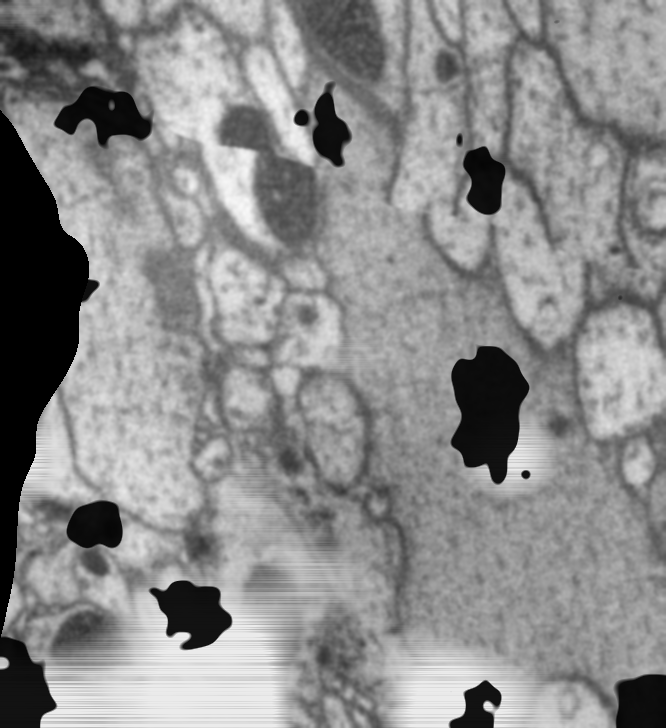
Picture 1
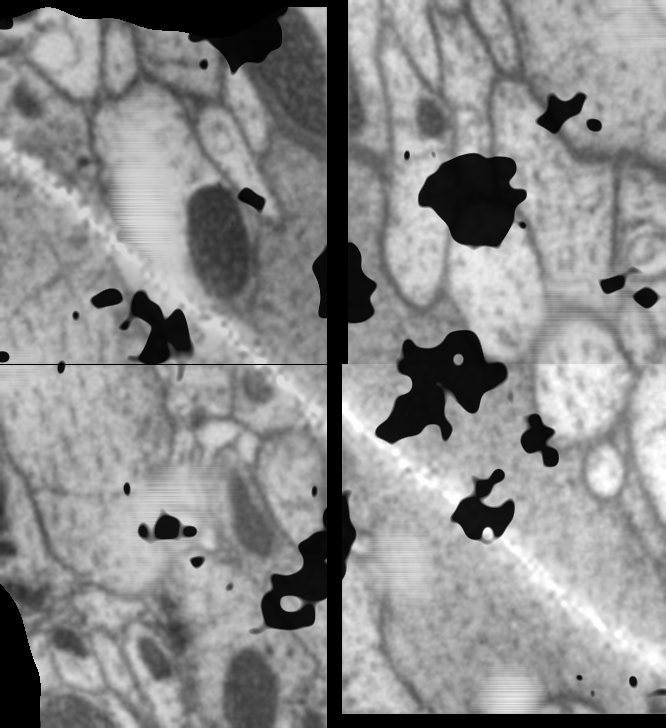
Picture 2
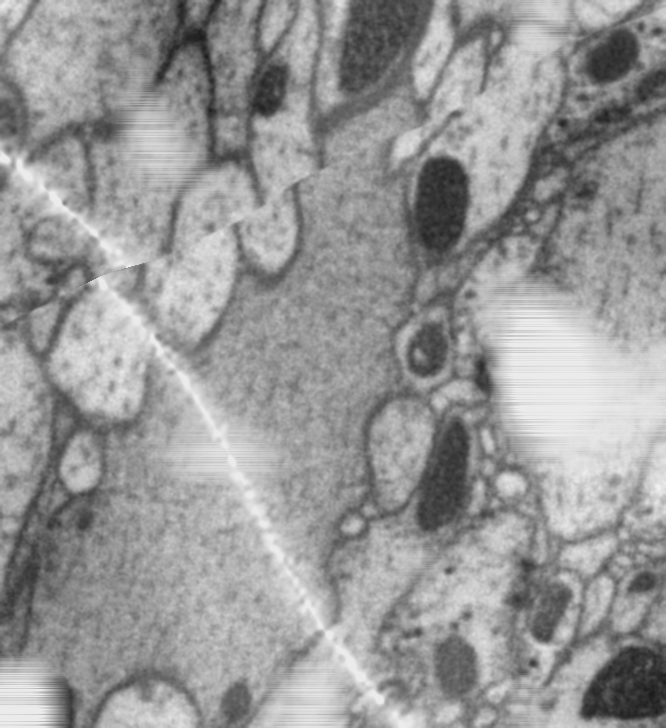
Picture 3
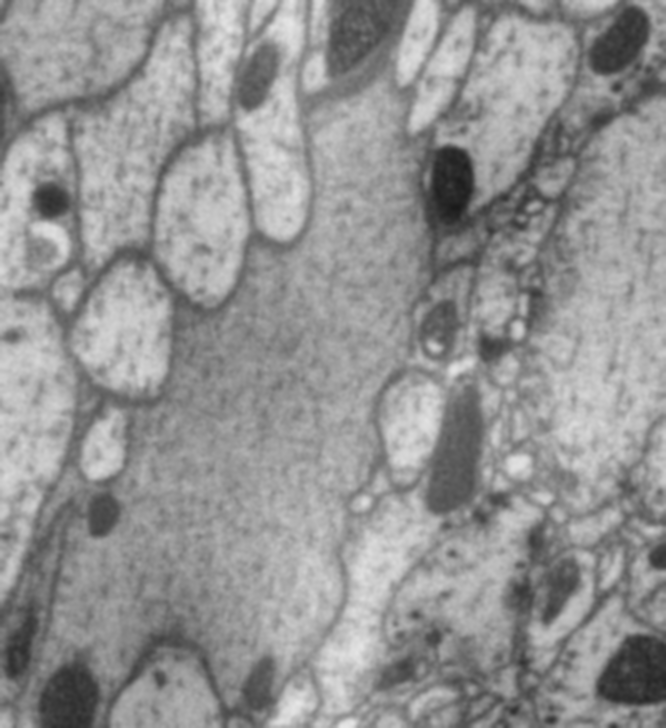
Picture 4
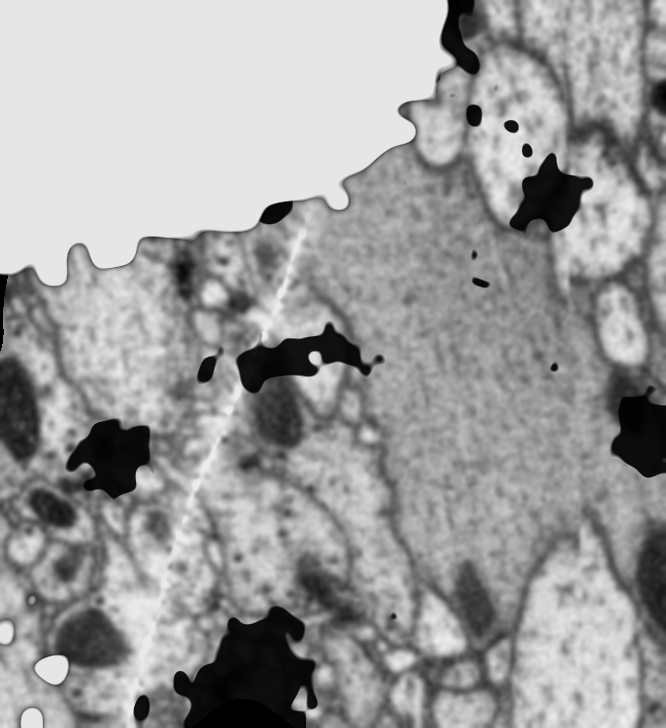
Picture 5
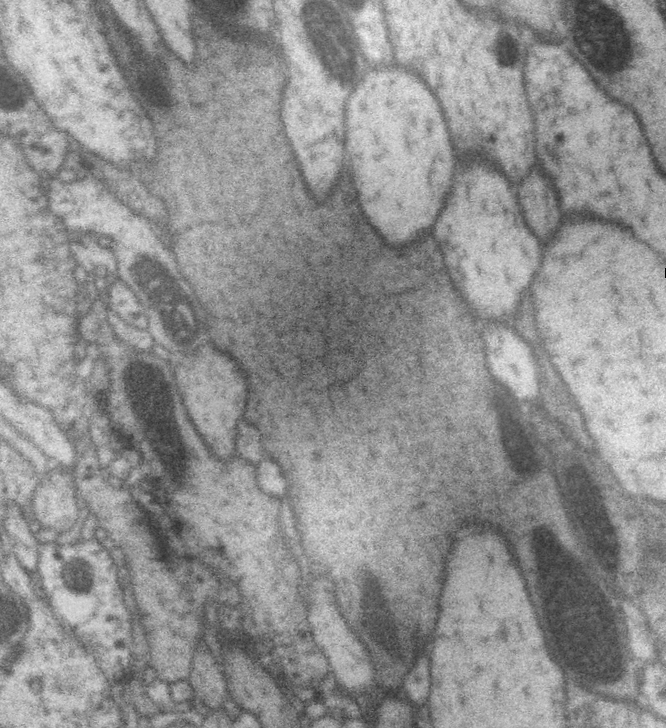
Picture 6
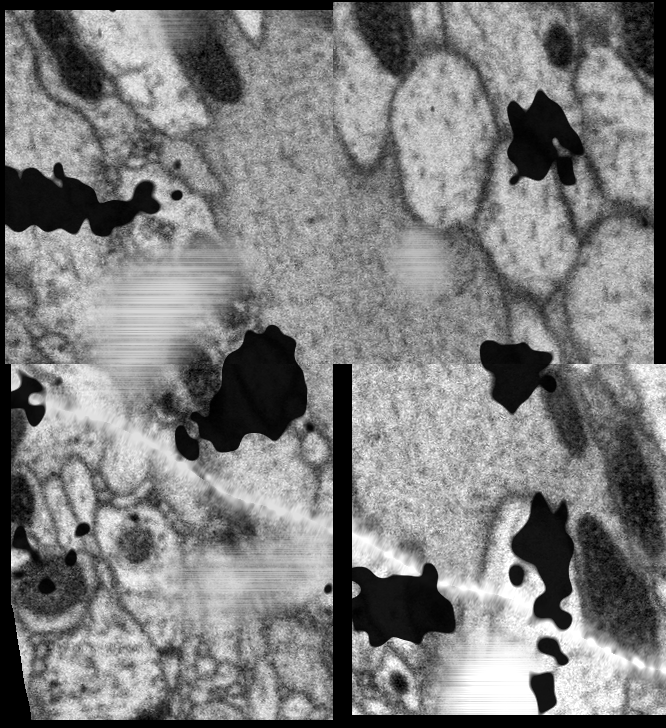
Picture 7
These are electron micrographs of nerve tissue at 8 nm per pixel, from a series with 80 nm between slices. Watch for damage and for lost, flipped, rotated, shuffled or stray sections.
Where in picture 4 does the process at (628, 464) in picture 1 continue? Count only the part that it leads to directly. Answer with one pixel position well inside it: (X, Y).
(103, 446)

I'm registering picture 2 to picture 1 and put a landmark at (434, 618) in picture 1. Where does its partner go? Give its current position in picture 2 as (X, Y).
(428, 666)

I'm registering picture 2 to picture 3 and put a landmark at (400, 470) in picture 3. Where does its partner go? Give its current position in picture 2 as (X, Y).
(290, 497)

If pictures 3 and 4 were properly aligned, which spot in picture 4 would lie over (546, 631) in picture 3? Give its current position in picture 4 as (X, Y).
(553, 619)

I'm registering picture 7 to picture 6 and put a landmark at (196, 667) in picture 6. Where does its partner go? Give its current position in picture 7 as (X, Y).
(249, 652)

